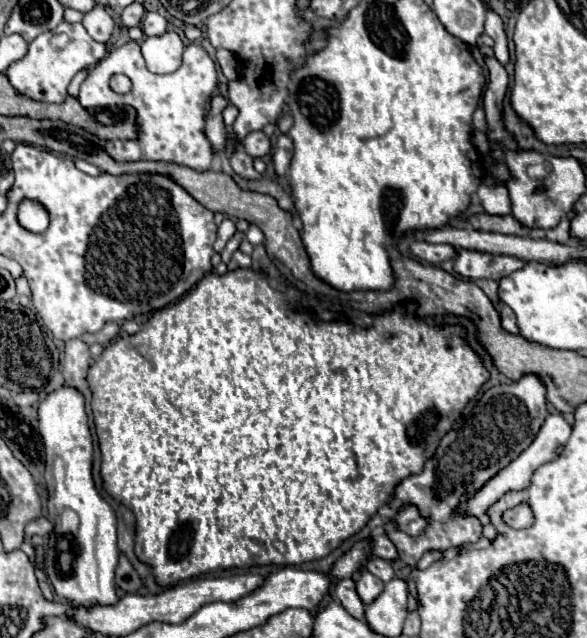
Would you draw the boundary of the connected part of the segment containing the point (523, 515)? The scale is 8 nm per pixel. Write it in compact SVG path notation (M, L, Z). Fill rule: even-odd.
M519 504L513 510L504 512L503 520L506 524L512 524L512 528L528 528L528 524L532 524L532 512L528 506Z

